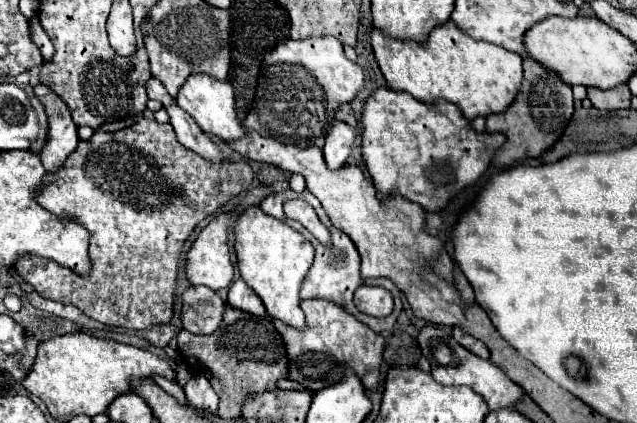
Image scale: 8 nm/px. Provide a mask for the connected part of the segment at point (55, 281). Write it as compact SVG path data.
M140 119L128 129L116 133L96 131L88 141L80 141L76 151L66 159L58 173L48 173L36 193L36 201L58 217L72 219L90 231L90 279L78 279L72 271L56 263L30 263L22 259L16 271L34 285L34 289L52 301L74 305L88 317L124 329L148 329L150 325L170 323L174 315L174 287L178 283L178 261L184 241L194 227L226 205L232 197L246 191L254 179L254 171L246 161L212 163L198 153L186 149L174 135L170 123Z

